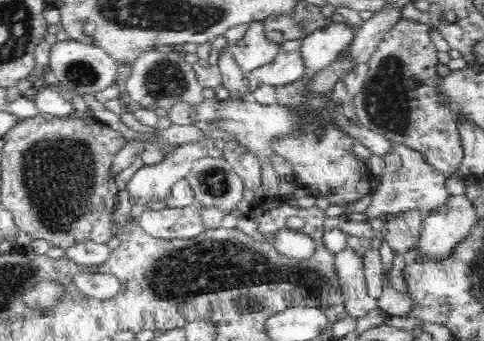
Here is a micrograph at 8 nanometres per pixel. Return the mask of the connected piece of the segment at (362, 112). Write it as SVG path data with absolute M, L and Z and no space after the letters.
M401 16L384 35L369 60L364 87L352 97L354 112L361 125L386 137L391 143L396 141L416 148L424 154L424 160L447 180L458 179L464 146L448 104L436 92L440 81L437 54L430 26Z

